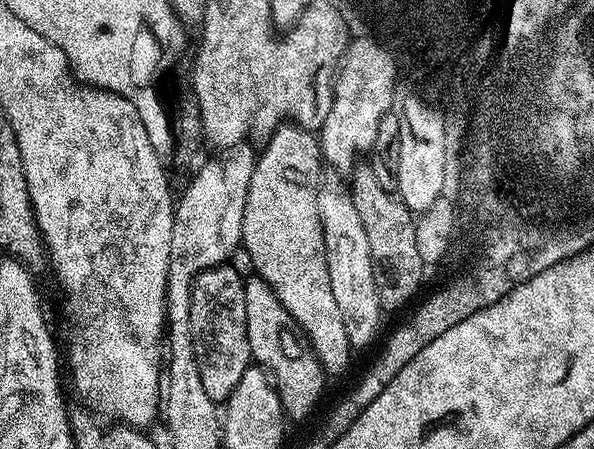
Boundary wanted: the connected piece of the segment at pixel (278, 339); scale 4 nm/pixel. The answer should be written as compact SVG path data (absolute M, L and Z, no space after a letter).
M255 274L249 275L245 279L244 289L246 290L246 338L250 342L250 354L253 361L266 369L272 383L276 385L276 392L280 396L280 404L284 408L285 417L292 419L293 416L296 420L304 420L311 414L312 407L319 402L320 395L324 392L324 380L326 381L324 368L318 362L298 322L290 318L290 310L286 310L286 306L278 302L278 294L274 294L272 287L263 278Z

